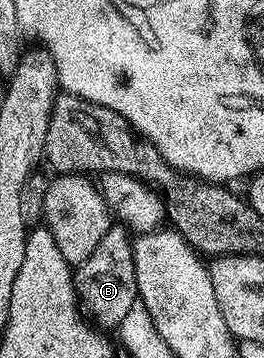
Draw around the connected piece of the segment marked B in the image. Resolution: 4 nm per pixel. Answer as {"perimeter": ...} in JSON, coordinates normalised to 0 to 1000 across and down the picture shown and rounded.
{"perimeter":[[[424,623],[379,676],[364,682],[341,718],[318,726],[284,760],[292,827],[322,866],[367,891],[364,902],[375,911],[447,916],[500,858],[500,846],[527,832],[504,690],[508,668],[485,634],[462,623]]]}

